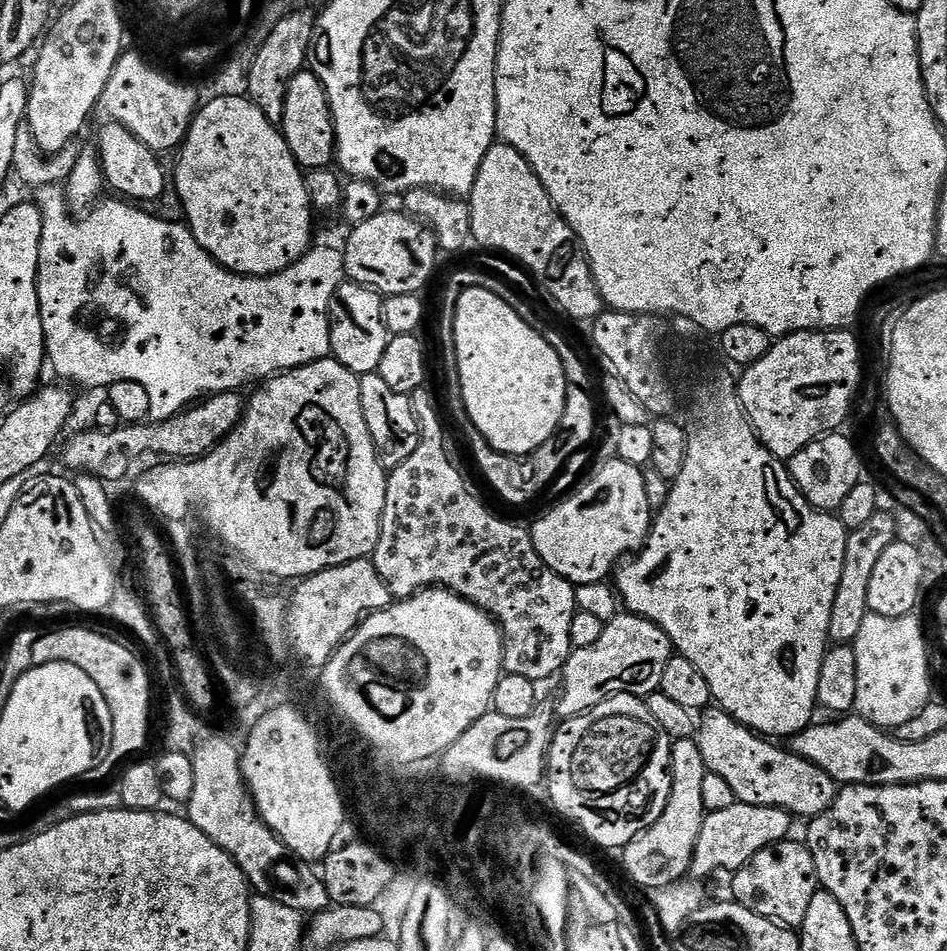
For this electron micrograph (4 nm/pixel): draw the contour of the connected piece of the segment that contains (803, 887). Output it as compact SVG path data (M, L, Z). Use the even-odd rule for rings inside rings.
M781 840L758 850L758 854L754 854L754 858L750 858L750 862L742 865L731 877L731 895L735 903L744 904L758 914L796 930L803 925L810 902L818 899L820 879L811 850L803 843L795 844L794 840Z

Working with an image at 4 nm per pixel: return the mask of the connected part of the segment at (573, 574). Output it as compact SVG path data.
M612 458L573 496L554 505L536 525L531 525L530 531L542 562L550 570L577 586L600 586L625 557L643 548L653 519L654 504L647 498L641 465Z

